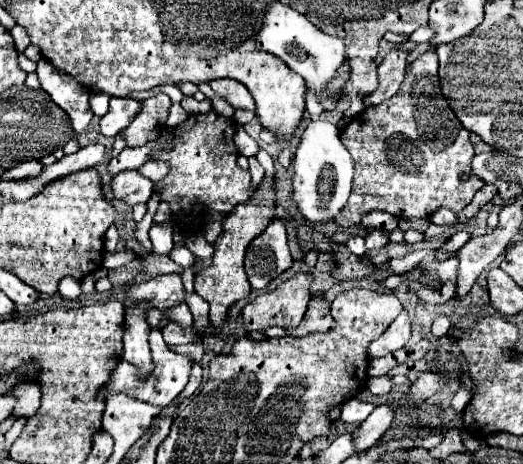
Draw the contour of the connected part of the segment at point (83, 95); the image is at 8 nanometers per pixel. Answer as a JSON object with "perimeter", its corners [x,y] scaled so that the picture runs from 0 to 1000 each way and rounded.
{"perimeter":[[[90,127],[71,131],[71,166],[78,192],[94,200],[94,209],[136,252],[143,287],[159,287],[178,256],[178,239],[170,231],[170,196],[155,179],[147,179],[124,153],[105,149]]]}

